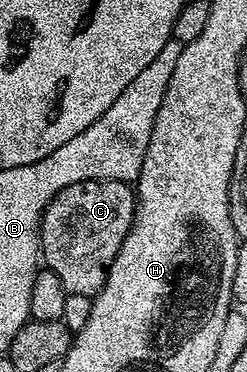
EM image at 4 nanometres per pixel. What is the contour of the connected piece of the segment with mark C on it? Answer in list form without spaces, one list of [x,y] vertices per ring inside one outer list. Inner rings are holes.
[[[83,180],[74,182],[48,203],[40,219],[40,251],[47,271],[62,278],[62,286],[68,294],[95,297],[106,282],[108,267],[114,262],[122,242],[132,225],[136,213],[135,191],[123,180]]]

